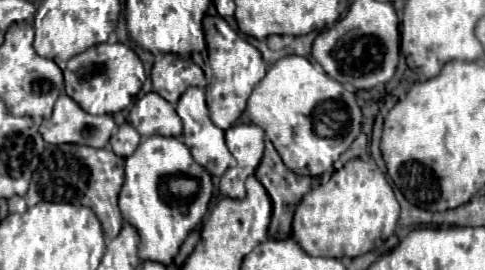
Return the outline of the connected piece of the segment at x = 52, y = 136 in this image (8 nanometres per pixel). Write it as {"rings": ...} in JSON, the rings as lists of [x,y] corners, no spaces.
{"rings":[[[61,94],[55,102],[53,116],[39,128],[41,136],[49,144],[85,144],[93,148],[107,146],[115,130],[113,116],[91,116],[75,100]]]}

